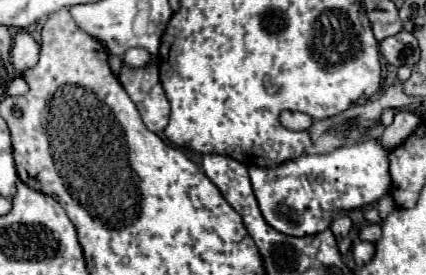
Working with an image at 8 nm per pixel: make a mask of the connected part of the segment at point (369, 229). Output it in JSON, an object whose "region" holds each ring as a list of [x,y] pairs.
{"region":[[[367,224],[359,230],[359,238],[361,240],[369,240],[369,242],[377,242],[381,238],[381,226],[379,224]]]}

